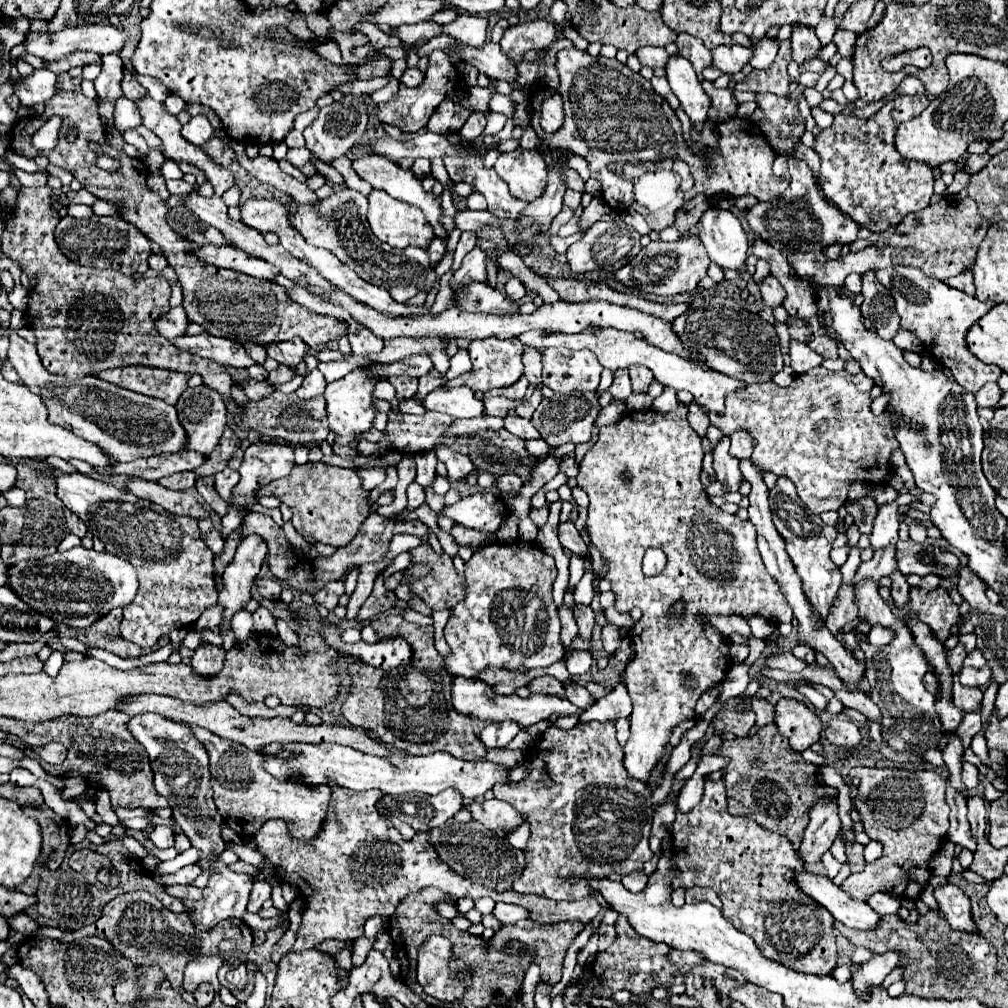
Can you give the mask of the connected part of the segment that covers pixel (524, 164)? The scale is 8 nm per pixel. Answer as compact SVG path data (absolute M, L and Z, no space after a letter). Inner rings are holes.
M517 148L515 152L501 154L495 164L495 172L509 184L509 190L513 192L513 196L521 196L523 200L529 200L529 202L541 196L545 188L545 162L543 162L543 154L537 150L529 152L529 150Z

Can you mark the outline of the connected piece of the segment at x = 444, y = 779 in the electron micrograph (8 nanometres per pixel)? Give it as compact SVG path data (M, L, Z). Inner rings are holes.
M273 744L265 748L265 768L275 778L295 778L299 776L307 784L327 784L335 782L345 788L363 792L377 788L391 796L401 796L407 792L423 792L423 794L439 794L445 788L457 788L465 798L473 800L477 796L483 796L487 790L491 790L495 784L509 784L509 768L493 762L469 762L451 756L449 752L435 752L429 756L403 756L401 752L395 752L393 756L371 756L363 754L351 746L339 746L339 744L285 744L285 750L297 752L297 758L291 760L279 760L277 752L281 752L281 744Z

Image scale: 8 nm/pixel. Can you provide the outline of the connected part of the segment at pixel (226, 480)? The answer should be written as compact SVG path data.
M225 468L219 474L215 474L215 488L219 492L221 498L229 500L231 498L231 488L235 488L235 484L239 482L239 472Z

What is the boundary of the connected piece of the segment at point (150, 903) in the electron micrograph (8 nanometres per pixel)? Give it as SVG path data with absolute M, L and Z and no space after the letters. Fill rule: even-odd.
M127 892L127 894L117 896L103 908L103 914L95 924L89 924L81 930L67 934L63 938L63 942L71 942L79 936L105 936L115 946L115 950L121 952L131 962L135 962L139 966L151 966L151 964L159 966L165 972L165 976L171 980L173 988L177 988L181 992L181 996L185 996L183 972L185 972L185 966L193 958L217 956L219 942L227 940L227 938L235 940L239 950L243 950L247 954L251 948L251 940L253 940L251 928L237 918L219 922L213 930L203 932L203 930L195 928L195 924L191 922L189 910L183 910L181 914L173 914L167 908L159 910L155 896L151 896L149 892Z

